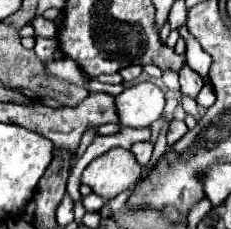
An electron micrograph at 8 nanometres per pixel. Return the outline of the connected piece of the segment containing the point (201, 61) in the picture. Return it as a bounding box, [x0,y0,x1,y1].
[179,26,212,77]

